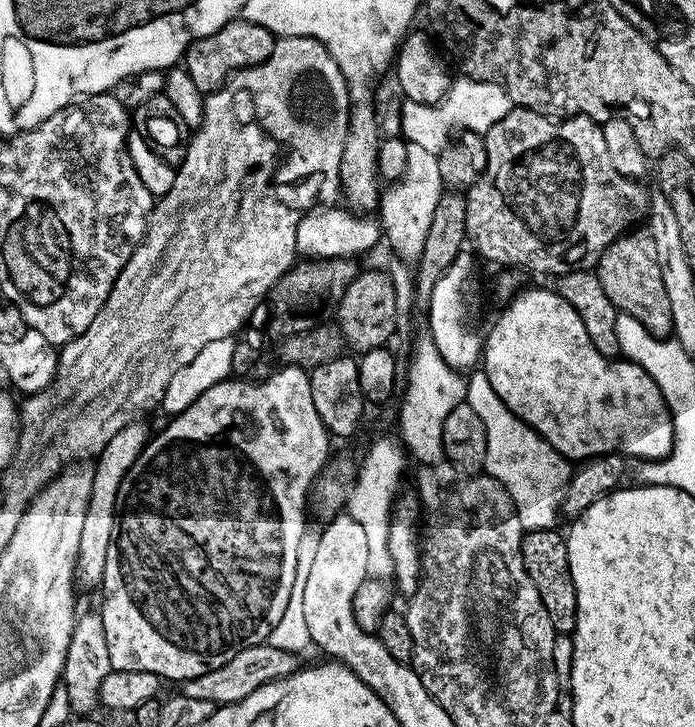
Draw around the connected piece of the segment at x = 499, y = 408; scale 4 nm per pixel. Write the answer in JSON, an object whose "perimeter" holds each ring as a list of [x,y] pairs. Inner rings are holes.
{"perimeter":[[[473,371],[467,377],[467,386],[466,402],[474,414],[482,418],[482,426],[486,430],[484,468],[487,475],[496,479],[508,492],[524,530],[556,528],[556,515],[561,515],[562,493],[569,486],[573,465],[505,406],[502,398],[494,394],[494,386],[490,386],[490,378],[484,371]]]}

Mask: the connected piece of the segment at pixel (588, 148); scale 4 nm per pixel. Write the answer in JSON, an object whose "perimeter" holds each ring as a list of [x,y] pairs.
{"perimeter":[[[514,106],[506,114],[506,118],[502,118],[498,122],[494,122],[494,126],[490,126],[490,130],[484,136],[484,145],[486,146],[486,170],[481,172],[476,183],[471,185],[466,192],[466,240],[469,245],[473,244],[476,247],[475,255],[477,257],[485,256],[488,260],[493,260],[496,264],[504,264],[500,266],[515,266],[517,269],[525,270],[524,268],[533,268],[536,272],[552,272],[553,277],[561,276],[564,272],[583,272],[585,270],[595,269],[600,256],[607,250],[610,245],[617,240],[618,237],[624,235],[625,232],[629,231],[633,227],[632,224],[635,220],[643,221],[648,214],[648,206],[650,203],[650,192],[647,192],[643,188],[643,183],[640,180],[631,180],[626,178],[622,174],[618,174],[618,170],[614,170],[614,165],[610,162],[610,154],[606,151],[606,138],[602,138],[602,127],[597,121],[591,120],[588,116],[570,116],[567,118],[553,118],[550,116],[543,116],[538,114],[534,110],[529,108],[522,108]]]}

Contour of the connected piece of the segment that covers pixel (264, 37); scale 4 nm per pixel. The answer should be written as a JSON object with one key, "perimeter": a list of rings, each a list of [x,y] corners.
{"perimeter":[[[237,18],[222,26],[214,34],[203,36],[201,40],[194,40],[184,51],[182,67],[188,71],[191,81],[194,82],[194,86],[198,86],[200,92],[211,94],[224,87],[228,77],[233,76],[234,73],[266,62],[266,58],[274,54],[277,39],[277,36],[266,26]]]}

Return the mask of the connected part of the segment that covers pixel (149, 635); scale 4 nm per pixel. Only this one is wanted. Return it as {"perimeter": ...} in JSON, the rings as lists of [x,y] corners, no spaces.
{"perimeter":[[[287,366],[277,369],[273,376],[266,377],[261,384],[251,384],[251,379],[248,378],[229,378],[210,386],[210,390],[199,396],[186,411],[175,413],[169,419],[172,421],[144,445],[134,466],[130,466],[116,495],[118,523],[116,535],[110,542],[110,550],[106,550],[106,570],[102,585],[104,605],[99,605],[98,608],[102,626],[106,630],[106,647],[110,649],[113,669],[149,671],[165,681],[183,682],[226,666],[226,662],[230,662],[230,658],[234,658],[234,654],[238,654],[243,648],[265,643],[274,626],[278,626],[278,618],[282,618],[286,602],[290,602],[294,570],[297,569],[298,542],[306,529],[306,501],[313,491],[316,477],[330,459],[330,433],[324,427],[322,418],[318,418],[318,410],[314,410],[308,372],[303,368]]]}

